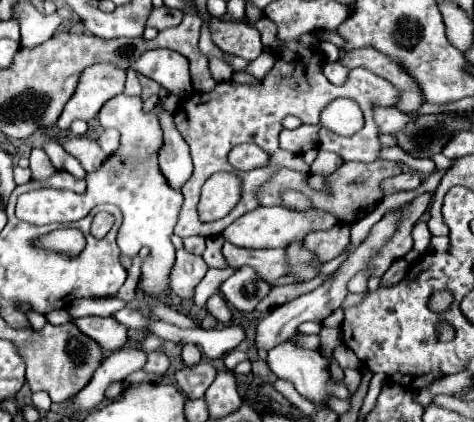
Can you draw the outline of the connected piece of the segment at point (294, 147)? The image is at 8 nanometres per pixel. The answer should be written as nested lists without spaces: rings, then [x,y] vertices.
[[[302,124],[300,128],[294,130],[282,130],[280,134],[280,148],[288,150],[296,156],[308,152],[308,150],[316,150],[320,146],[318,140],[318,126],[306,126]]]

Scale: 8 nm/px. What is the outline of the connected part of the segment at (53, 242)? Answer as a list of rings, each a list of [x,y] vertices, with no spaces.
[[[78,228],[54,230],[41,236],[34,243],[40,250],[56,252],[56,254],[62,254],[62,256],[68,256],[68,258],[78,256],[86,246],[84,234]]]

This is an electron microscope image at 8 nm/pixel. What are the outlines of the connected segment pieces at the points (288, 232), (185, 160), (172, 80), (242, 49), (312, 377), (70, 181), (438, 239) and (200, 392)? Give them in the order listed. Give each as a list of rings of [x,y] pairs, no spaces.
[[[276,206],[274,208],[256,208],[252,212],[242,214],[238,220],[234,220],[222,232],[222,238],[236,244],[236,246],[242,246],[242,248],[284,248],[290,242],[294,242],[294,240],[302,238],[304,234],[308,234],[310,230],[328,230],[336,222],[338,222],[336,218],[332,218],[330,214],[320,212],[320,210],[300,214],[300,212],[294,212],[294,210],[276,208]]]
[[[162,110],[160,124],[164,128],[164,144],[160,148],[160,168],[166,174],[168,184],[174,190],[182,190],[182,184],[186,184],[186,180],[192,174],[190,150],[186,140],[176,130],[170,112]]]
[[[168,48],[148,50],[132,64],[132,70],[152,78],[164,90],[176,94],[178,98],[188,98],[192,94],[188,58],[174,50]]]
[[[208,18],[208,28],[212,40],[220,50],[240,56],[244,60],[256,60],[264,50],[260,42],[260,34],[248,24],[242,22],[222,22],[216,18]]]
[[[286,340],[278,346],[274,346],[270,352],[268,352],[268,366],[270,370],[282,378],[282,380],[288,380],[294,384],[294,388],[308,400],[314,400],[314,402],[320,402],[320,404],[326,404],[326,396],[338,396],[338,398],[350,398],[350,392],[344,384],[332,384],[330,382],[330,374],[328,374],[328,368],[326,368],[326,360],[322,358],[322,354],[318,352],[312,352],[312,350],[306,350],[302,346],[298,346],[296,340]]]
[[[64,170],[56,172],[52,178],[49,178],[44,183],[50,188],[71,190],[79,194],[86,191],[85,180],[78,180],[78,178],[74,178],[72,174],[68,174],[68,172],[64,172]]]
[[[434,236],[428,250],[430,252],[448,252],[450,250],[450,238],[448,236]]]
[[[200,362],[194,368],[184,368],[174,374],[178,388],[188,396],[188,400],[198,400],[204,396],[208,386],[216,378],[216,368],[210,362]]]

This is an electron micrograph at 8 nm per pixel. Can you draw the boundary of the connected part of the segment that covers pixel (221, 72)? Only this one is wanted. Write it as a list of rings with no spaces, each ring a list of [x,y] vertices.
[[[218,58],[209,59],[209,71],[216,82],[230,81],[233,74],[232,67]]]

